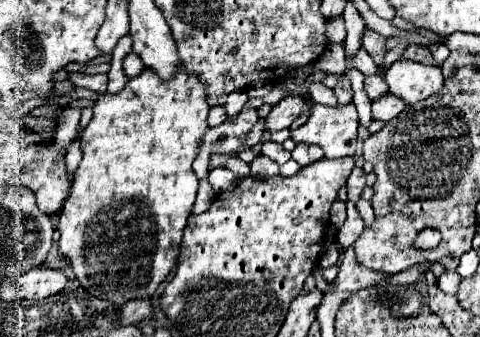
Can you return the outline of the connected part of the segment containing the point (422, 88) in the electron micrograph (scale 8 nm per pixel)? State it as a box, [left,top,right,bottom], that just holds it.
[386,60,444,104]

